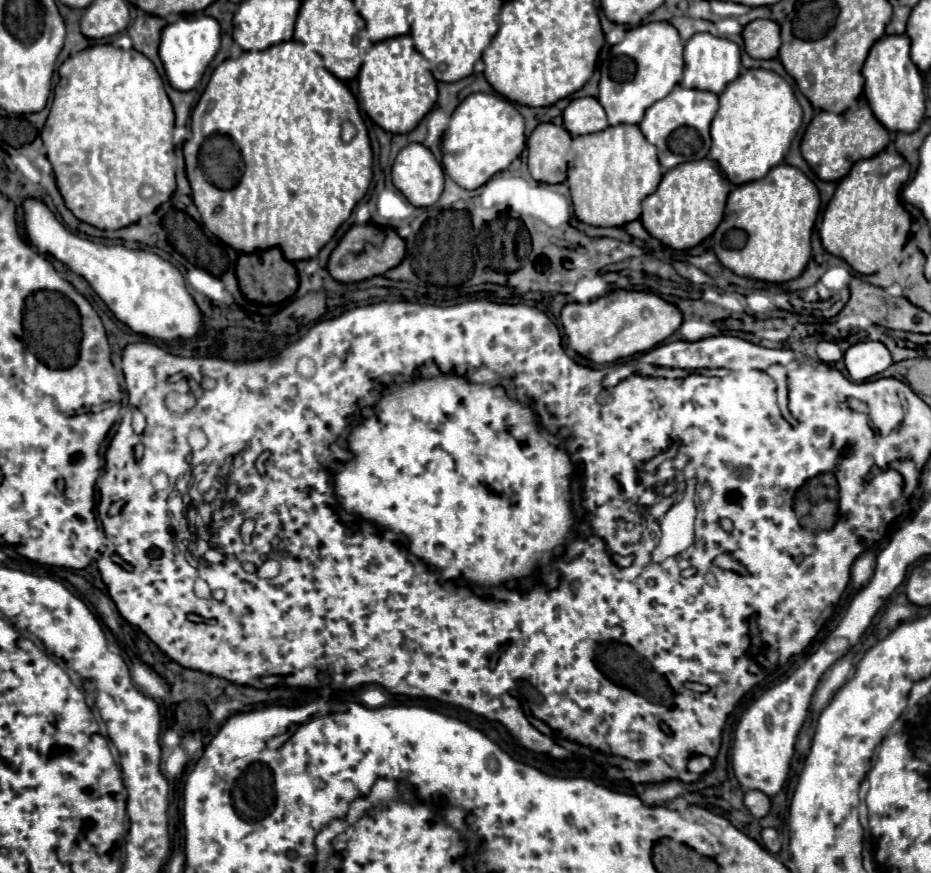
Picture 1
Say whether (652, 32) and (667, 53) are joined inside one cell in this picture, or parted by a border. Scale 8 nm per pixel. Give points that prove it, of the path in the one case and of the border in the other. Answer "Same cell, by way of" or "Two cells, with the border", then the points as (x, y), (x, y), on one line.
Same cell, by way of (668, 48)

